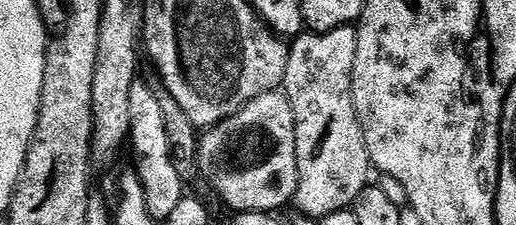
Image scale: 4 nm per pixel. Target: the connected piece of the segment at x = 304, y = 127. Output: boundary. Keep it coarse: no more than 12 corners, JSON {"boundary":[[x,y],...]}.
{"boundary":[[359,23],[306,31],[287,60],[313,206],[370,183],[355,110]]}

